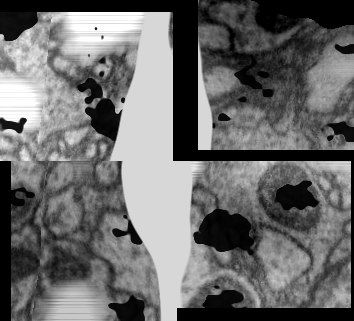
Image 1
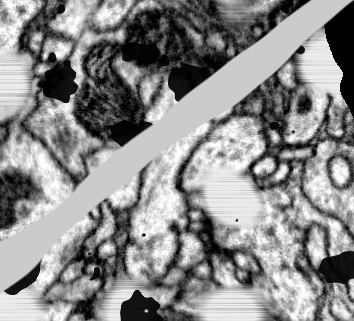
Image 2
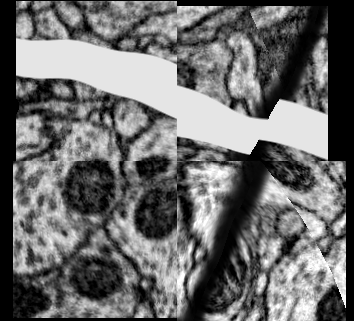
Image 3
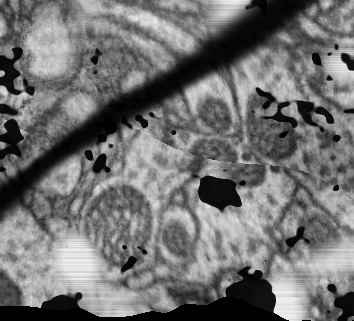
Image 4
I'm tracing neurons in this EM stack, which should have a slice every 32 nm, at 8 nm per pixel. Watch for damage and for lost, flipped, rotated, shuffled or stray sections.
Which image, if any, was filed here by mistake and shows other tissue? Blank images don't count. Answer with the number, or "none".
2

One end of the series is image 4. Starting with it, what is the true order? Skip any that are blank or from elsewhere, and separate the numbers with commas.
4, 3, 1

